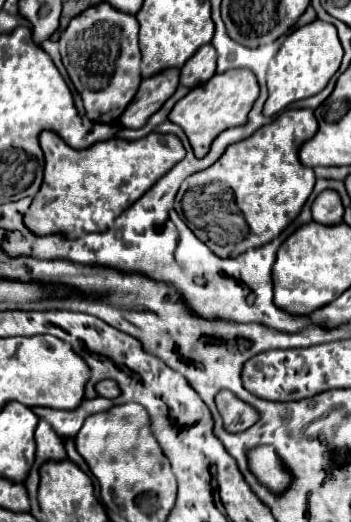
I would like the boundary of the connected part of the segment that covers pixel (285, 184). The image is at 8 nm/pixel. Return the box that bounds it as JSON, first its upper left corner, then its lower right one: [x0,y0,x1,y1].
[195,110,317,258]

